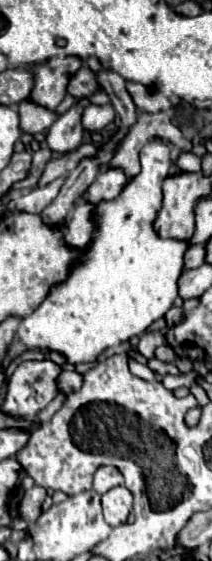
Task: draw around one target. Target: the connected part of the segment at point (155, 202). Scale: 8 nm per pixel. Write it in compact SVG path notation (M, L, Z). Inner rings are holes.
M149 142L141 150L141 172L131 178L127 184L127 196L125 200L115 198L111 202L101 202L99 206L91 206L83 199L76 202L73 214L67 218L67 230L65 230L65 242L75 248L85 248L85 256L79 260L71 270L71 278L59 286L53 286L45 302L19 324L19 338L21 342L33 350L57 350L67 356L71 364L81 362L93 362L105 348L117 346L121 342L127 342L131 336L143 334L155 320L163 318L165 312L173 306L177 294L177 278L183 270L183 254L189 248L187 242L175 242L175 240L161 240L153 230L153 220L161 206L161 182L169 174L171 162L171 150L163 142ZM89 214L99 214L99 220L93 222Z

